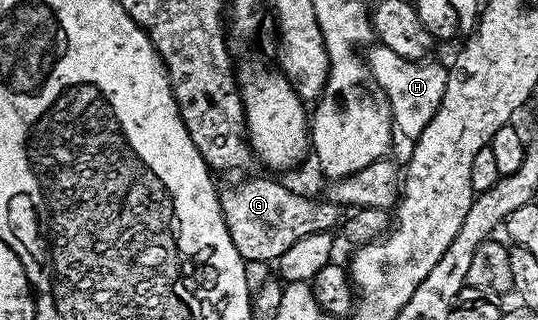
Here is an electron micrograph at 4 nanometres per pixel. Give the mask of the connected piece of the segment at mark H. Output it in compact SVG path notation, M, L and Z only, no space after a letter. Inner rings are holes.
M381 45L371 46L370 49L364 55L366 65L370 69L370 76L388 97L397 134L407 135L410 141L417 141L420 133L424 133L428 121L436 117L436 109L440 109L446 88L447 68L438 63L430 63L431 61L399 57L392 53L392 49Z

